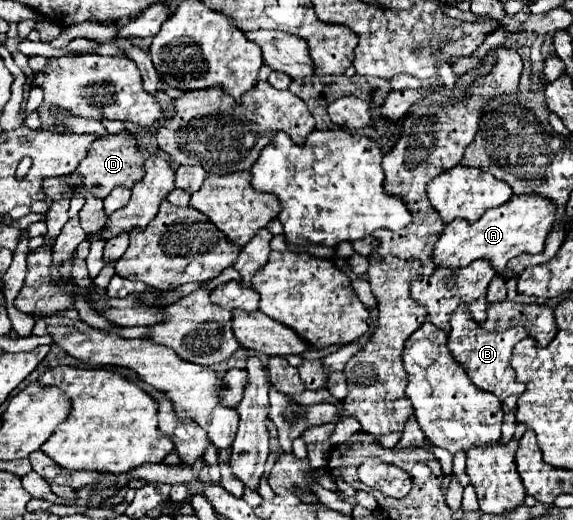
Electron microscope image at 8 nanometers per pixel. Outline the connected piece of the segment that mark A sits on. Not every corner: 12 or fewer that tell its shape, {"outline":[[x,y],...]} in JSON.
{"outline":[[539,194],[511,196],[477,222],[449,222],[437,266],[477,258],[497,272],[543,252],[557,206]]}

